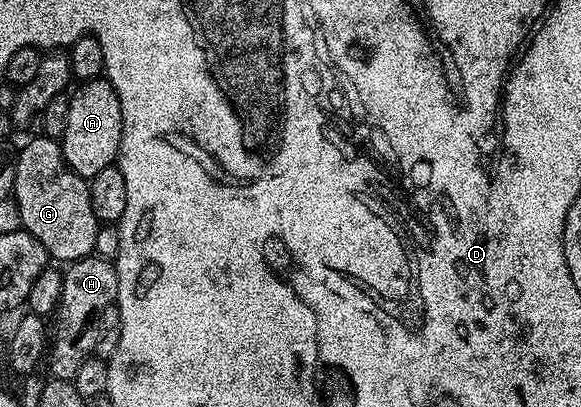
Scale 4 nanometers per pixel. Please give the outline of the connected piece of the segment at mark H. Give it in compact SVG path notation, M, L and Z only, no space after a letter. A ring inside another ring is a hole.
M90 255L72 262L63 272L63 295L57 304L55 320L57 329L52 330L51 344L47 350L47 369L50 378L71 381L79 375L79 367L94 356L97 348L97 317L103 307L114 304L119 291L117 266L105 257Z

